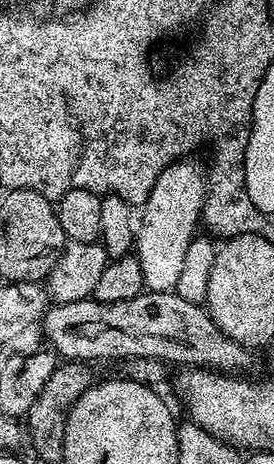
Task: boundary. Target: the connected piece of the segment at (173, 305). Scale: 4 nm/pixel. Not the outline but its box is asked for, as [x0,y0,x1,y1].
[40,291,253,373]

